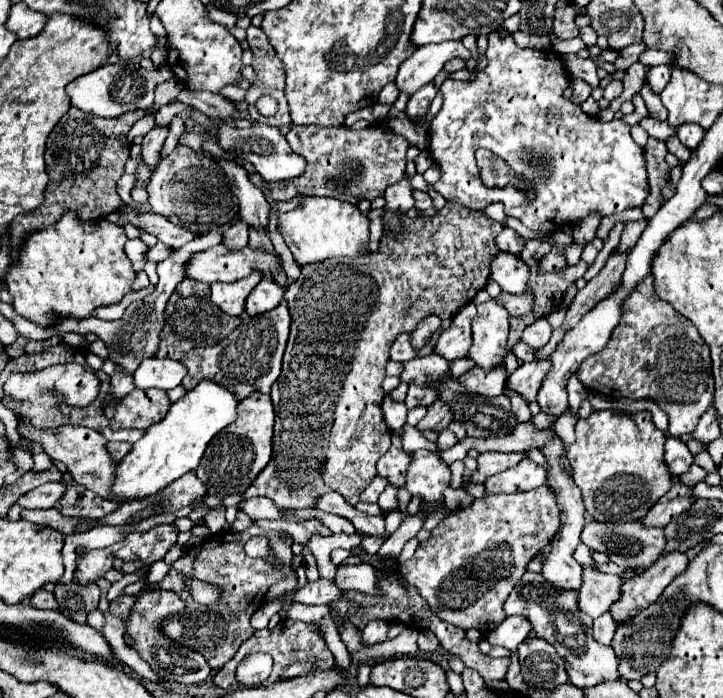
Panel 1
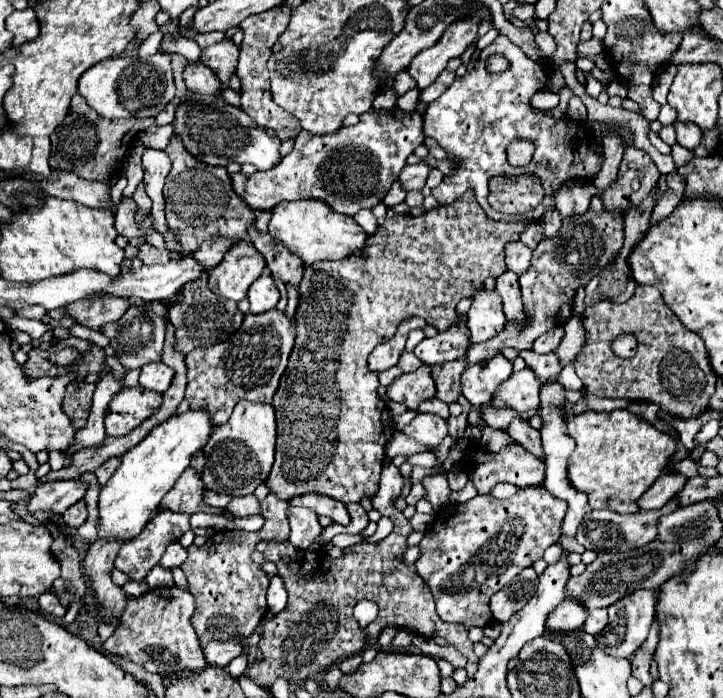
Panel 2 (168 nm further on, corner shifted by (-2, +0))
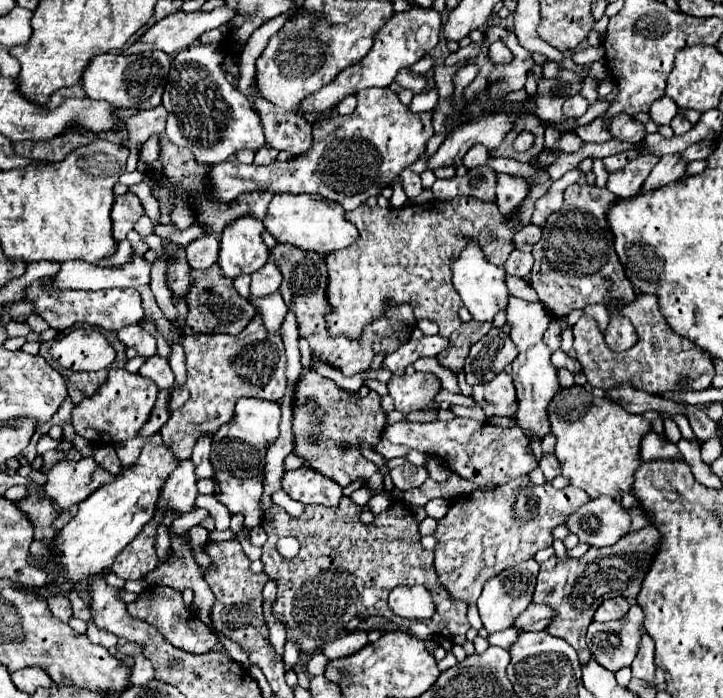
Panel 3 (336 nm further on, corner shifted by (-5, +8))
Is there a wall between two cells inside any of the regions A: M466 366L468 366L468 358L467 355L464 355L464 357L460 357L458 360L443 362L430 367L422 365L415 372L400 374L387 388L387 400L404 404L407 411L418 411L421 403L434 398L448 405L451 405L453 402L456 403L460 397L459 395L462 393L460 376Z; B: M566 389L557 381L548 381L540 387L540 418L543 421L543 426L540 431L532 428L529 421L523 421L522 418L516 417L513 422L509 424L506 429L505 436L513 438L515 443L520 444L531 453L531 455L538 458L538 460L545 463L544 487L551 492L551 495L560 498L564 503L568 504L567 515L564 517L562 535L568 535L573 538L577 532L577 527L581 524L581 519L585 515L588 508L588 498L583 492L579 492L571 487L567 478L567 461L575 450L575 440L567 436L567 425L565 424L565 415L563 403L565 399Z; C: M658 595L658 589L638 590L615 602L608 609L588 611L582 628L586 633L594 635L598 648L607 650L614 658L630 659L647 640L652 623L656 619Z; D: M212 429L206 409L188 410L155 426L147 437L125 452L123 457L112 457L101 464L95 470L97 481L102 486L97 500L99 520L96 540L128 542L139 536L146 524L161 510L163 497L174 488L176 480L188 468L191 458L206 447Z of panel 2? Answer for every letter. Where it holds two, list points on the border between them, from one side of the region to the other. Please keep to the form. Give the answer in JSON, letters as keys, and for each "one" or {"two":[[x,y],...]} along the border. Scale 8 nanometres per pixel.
{"A":{"two":[[430,367],[430,376],[435,386],[435,397]]},"B":{"two":[[540,431],[542,446],[544,460]]},"C":{"two":[[608,609],[606,625],[594,635]]},"D":{"two":[[121,457],[120,463],[104,486]]}}

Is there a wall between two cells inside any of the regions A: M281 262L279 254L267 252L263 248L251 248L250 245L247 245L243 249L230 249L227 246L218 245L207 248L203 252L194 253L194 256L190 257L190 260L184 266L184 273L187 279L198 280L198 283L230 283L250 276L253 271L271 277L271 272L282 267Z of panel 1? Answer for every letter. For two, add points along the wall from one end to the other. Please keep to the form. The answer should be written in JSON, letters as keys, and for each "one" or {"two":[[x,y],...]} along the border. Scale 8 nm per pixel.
{"A":"one"}

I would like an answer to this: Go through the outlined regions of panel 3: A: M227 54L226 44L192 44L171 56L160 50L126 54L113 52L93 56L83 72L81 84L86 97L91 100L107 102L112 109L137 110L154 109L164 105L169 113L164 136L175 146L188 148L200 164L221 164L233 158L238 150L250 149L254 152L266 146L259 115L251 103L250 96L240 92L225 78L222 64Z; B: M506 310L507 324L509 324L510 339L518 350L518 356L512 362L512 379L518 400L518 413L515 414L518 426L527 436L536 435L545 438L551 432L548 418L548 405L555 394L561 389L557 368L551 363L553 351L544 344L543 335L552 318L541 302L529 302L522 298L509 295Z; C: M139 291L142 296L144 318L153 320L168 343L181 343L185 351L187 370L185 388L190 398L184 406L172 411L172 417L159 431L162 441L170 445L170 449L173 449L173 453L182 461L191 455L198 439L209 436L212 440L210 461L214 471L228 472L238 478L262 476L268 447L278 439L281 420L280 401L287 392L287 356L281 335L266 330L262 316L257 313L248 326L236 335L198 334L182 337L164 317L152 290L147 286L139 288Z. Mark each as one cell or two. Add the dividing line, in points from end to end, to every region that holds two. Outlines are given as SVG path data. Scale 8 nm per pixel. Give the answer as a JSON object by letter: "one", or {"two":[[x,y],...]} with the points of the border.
{"A":{"two":[[172,56],[167,81],[161,94],[162,104]]},"B":"one","C":{"two":[[279,402],[253,396],[239,398],[234,404],[233,416],[211,437]]}}

